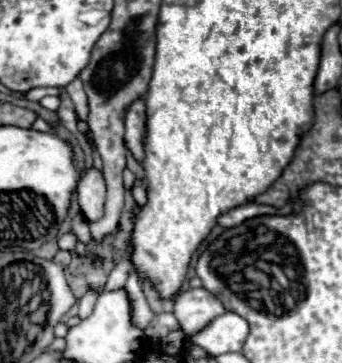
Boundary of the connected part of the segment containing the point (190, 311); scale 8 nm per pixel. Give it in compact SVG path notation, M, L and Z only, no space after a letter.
M189 288L185 292L179 292L173 306L173 314L187 336L201 332L223 312L223 304L205 288Z

